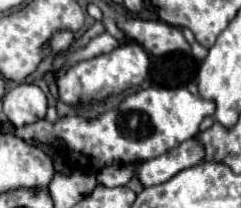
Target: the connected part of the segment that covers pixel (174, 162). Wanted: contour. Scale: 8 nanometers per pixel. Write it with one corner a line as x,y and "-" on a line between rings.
192,138
192,140
186,140
180,146
172,148
168,154
140,162
134,172
136,172
136,178
142,182
142,186
148,188
148,186
170,180
174,174
178,174
184,168
200,164
202,158
204,158
202,146

